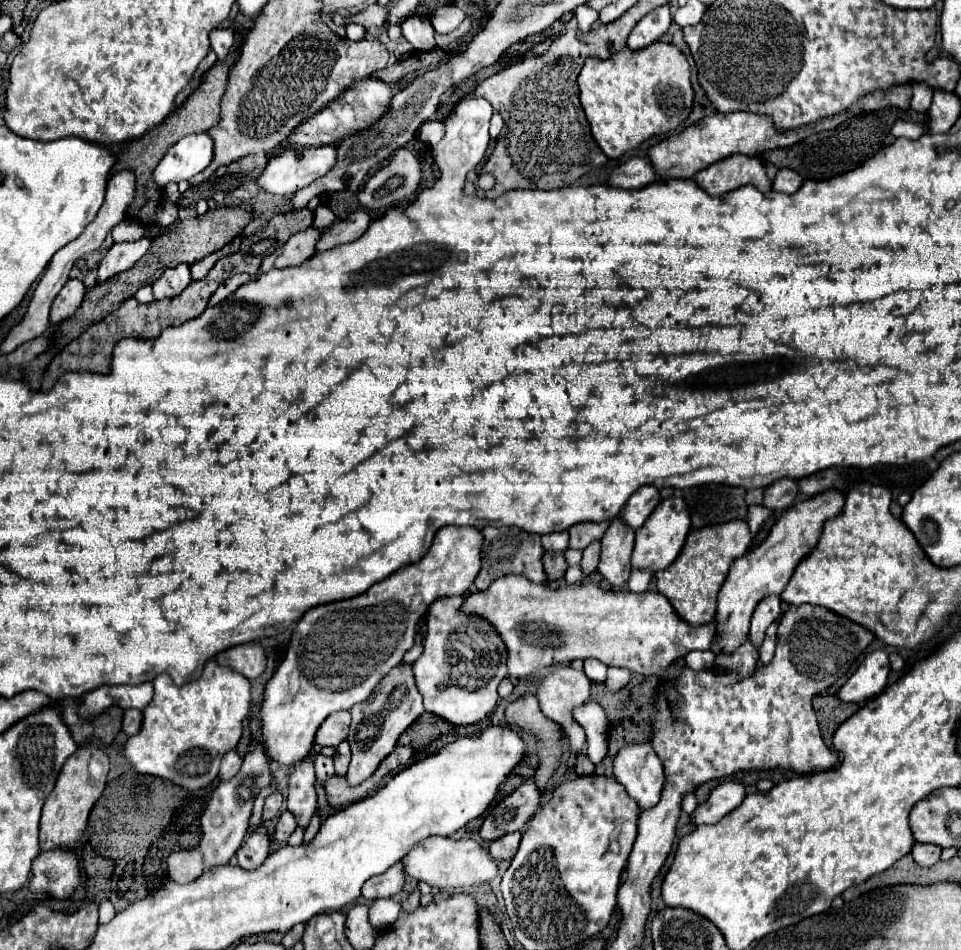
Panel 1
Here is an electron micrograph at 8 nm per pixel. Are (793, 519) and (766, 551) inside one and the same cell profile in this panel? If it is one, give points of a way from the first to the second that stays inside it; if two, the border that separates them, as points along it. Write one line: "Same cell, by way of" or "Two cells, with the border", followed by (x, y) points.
Same cell, by way of (784, 548)

